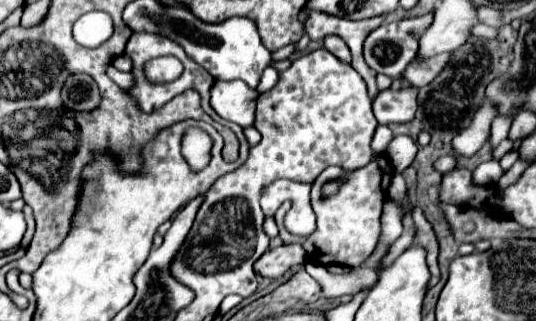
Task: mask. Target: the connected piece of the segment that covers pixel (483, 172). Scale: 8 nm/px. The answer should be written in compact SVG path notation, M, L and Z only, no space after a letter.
M491 159L491 161L481 163L481 165L473 171L473 181L479 183L479 185L495 185L501 175L503 175L503 169L501 169L499 161Z

